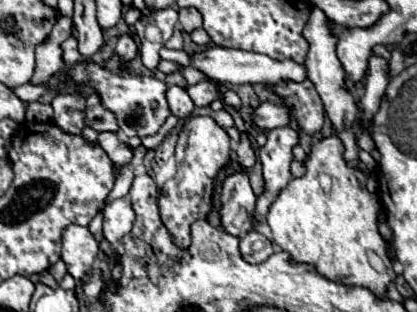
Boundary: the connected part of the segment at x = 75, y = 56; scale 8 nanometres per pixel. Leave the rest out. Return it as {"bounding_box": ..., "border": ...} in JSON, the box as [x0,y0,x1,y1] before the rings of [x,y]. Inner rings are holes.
{"bounding_box":[62,35,82,67],"border":[[[74,35],[68,37],[68,39],[62,43],[62,59],[64,59],[64,65],[68,65],[68,67],[82,59],[82,55],[80,55],[80,51],[78,51],[78,41],[76,41]]]}

